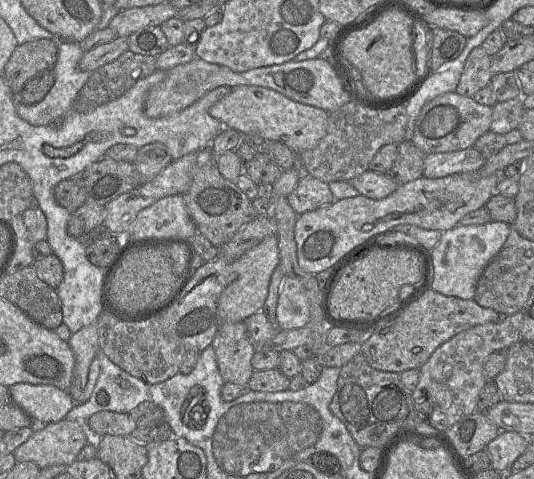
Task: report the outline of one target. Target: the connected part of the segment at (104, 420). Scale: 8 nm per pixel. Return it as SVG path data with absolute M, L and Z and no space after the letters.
M99 411L90 416L85 423L96 436L129 436L137 428L128 413L114 411Z

